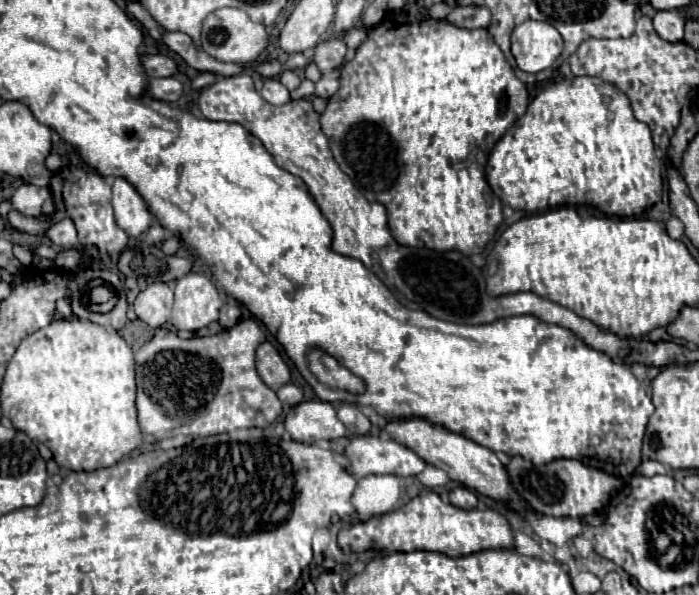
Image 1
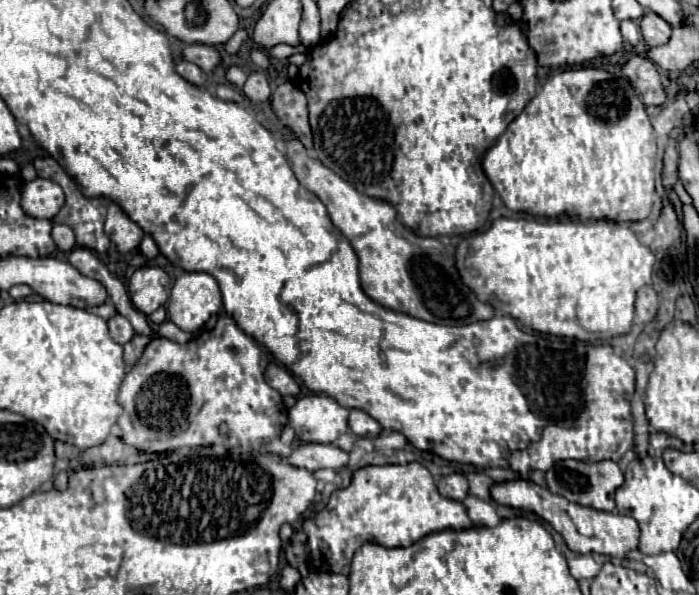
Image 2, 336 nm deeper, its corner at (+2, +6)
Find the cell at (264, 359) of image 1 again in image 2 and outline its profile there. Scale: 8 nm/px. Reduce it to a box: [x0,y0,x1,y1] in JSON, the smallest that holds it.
[265,362,299,396]

